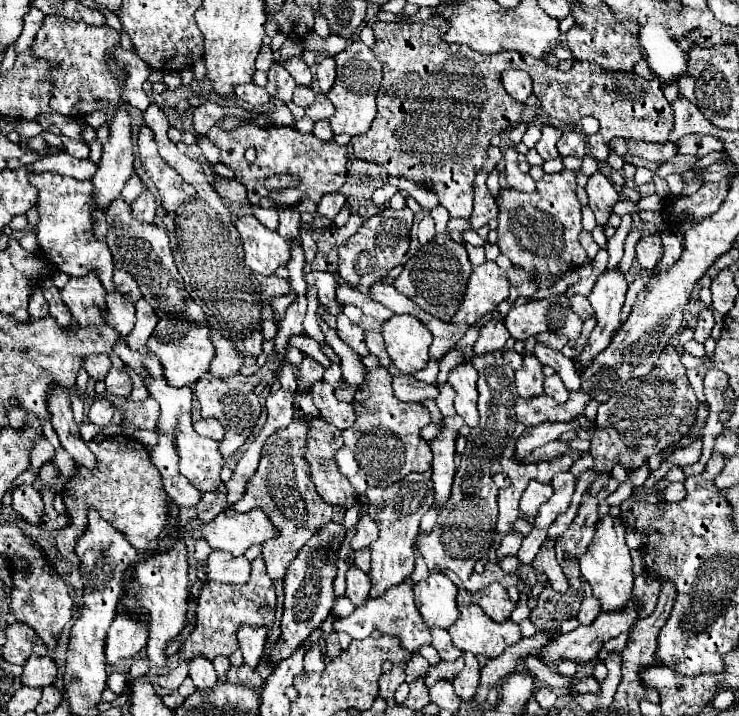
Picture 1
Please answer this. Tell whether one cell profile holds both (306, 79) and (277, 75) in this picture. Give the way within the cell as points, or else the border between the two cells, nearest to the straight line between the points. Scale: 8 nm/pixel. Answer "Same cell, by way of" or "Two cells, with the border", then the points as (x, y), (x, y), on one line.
Two cells, with the border (283, 62), (284, 67), (286, 67), (286, 69), (290, 72), (290, 75), (294, 78), (294, 81), (297, 83), (297, 85)

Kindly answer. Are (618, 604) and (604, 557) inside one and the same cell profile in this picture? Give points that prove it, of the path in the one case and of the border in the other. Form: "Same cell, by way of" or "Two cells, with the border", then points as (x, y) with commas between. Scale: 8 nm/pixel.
Same cell, by way of (605, 579)

